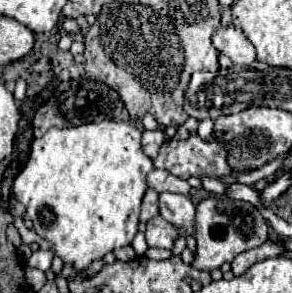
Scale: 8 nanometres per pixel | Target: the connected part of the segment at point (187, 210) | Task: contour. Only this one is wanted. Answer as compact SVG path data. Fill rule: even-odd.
M161 192L159 194L159 210L161 216L167 218L171 224L181 228L181 236L177 238L171 256L181 256L185 246L185 236L195 232L195 206L185 194L173 194L173 192Z

